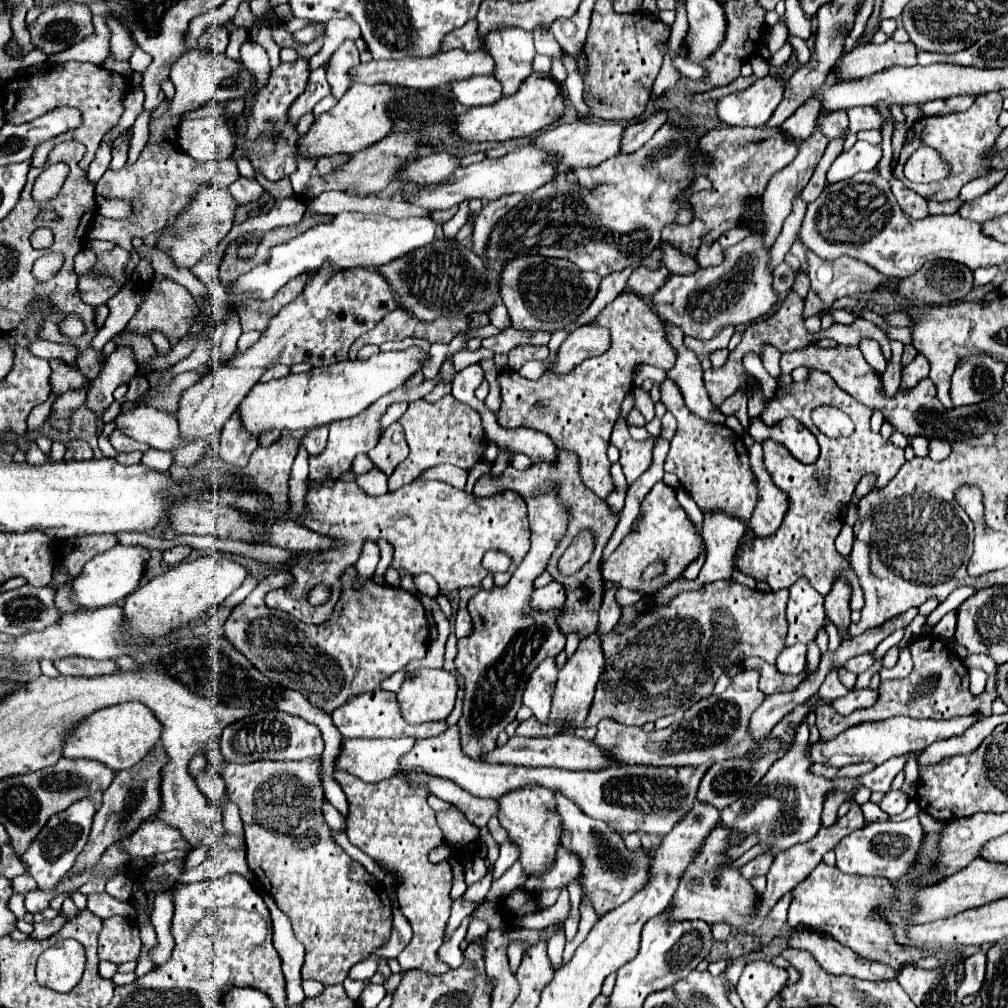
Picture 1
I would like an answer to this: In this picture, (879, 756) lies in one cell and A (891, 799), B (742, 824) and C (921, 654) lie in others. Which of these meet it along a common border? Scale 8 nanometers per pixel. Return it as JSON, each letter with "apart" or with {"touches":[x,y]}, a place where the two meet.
{"A":"apart","B":{"touches":[891,757]},"C":{"touches":[898,716]}}

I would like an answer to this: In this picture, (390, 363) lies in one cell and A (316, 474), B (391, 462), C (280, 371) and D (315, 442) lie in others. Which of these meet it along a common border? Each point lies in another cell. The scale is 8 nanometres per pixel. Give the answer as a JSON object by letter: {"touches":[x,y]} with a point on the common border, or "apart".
{"A":{"touches":[369,406]},"B":"apart","C":{"touches":[275,378]},"D":{"touches":[317,426]}}

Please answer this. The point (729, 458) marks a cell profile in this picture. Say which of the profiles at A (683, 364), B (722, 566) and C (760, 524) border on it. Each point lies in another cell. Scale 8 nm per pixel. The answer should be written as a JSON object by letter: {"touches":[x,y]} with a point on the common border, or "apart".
{"A":{"touches":[688,407]},"B":{"touches":[729,516]},"C":{"touches":[758,492]}}

